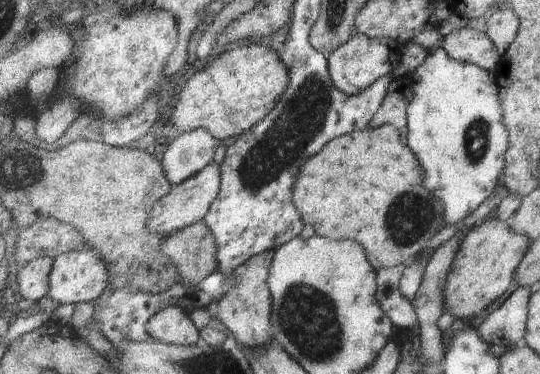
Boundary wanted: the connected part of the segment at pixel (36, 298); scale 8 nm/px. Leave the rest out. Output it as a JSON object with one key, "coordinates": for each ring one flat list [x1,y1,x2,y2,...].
{"coordinates":[[37,258,20,267,18,281,25,301,38,304,50,294,54,263,54,258]]}

